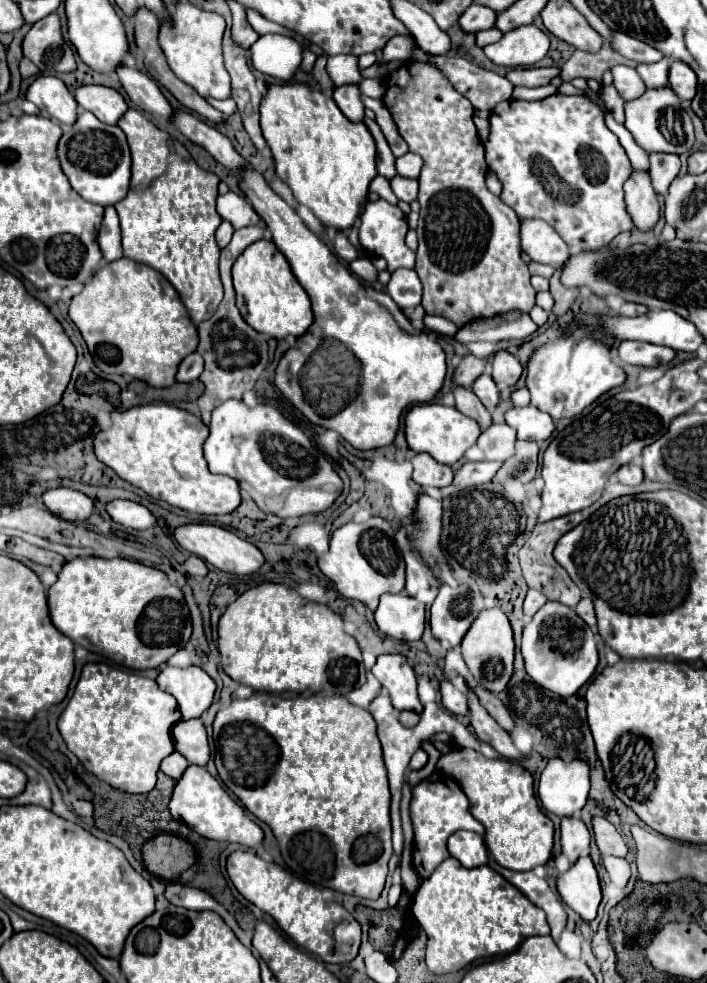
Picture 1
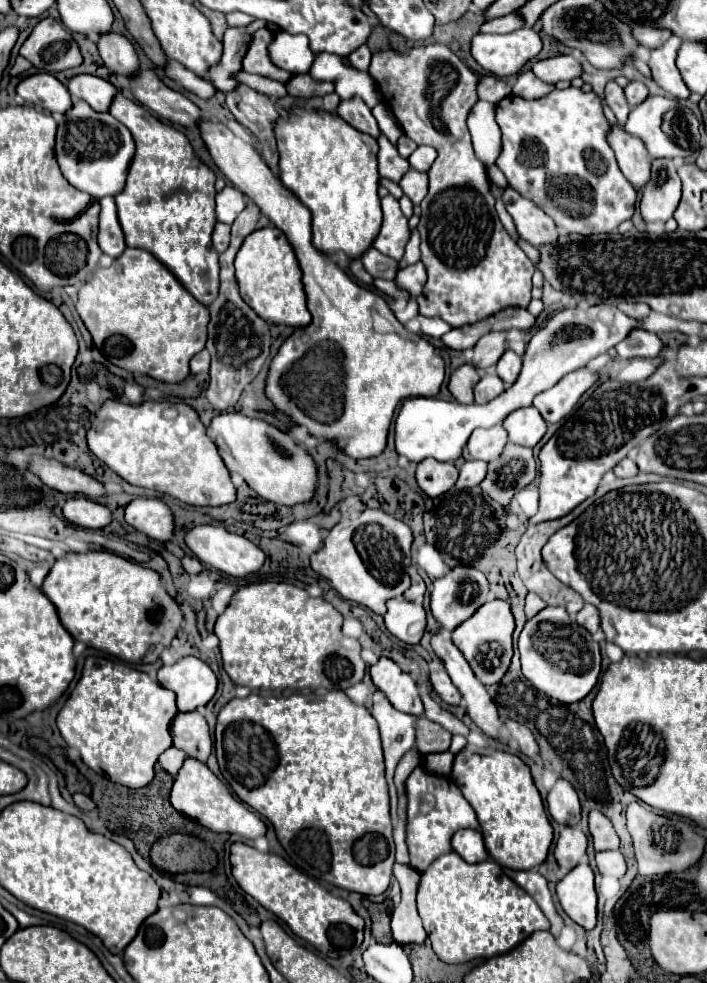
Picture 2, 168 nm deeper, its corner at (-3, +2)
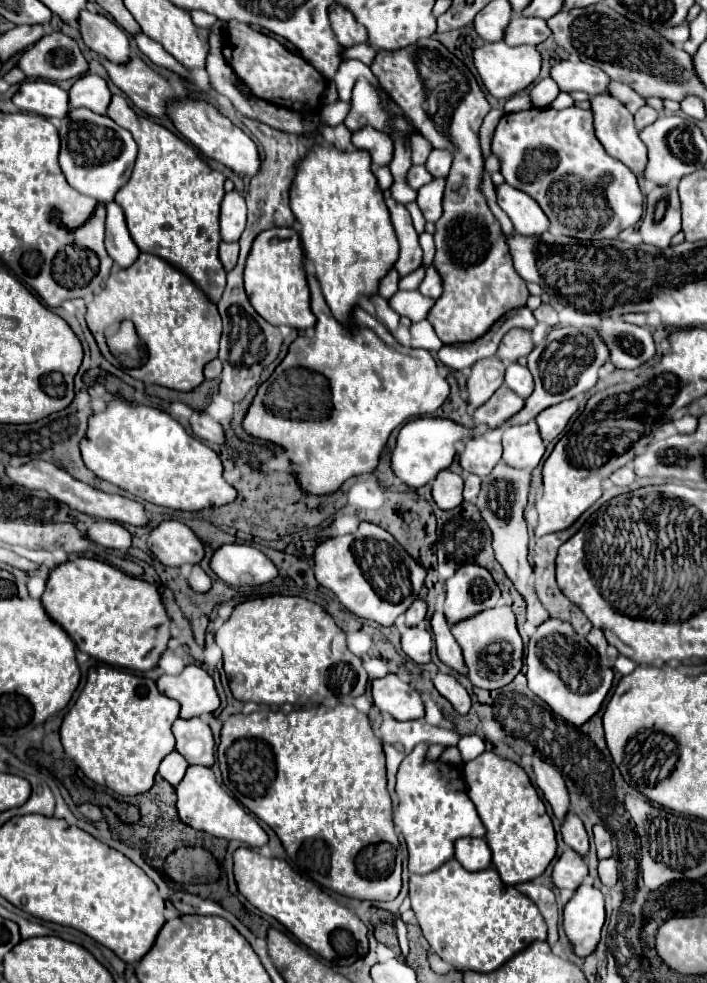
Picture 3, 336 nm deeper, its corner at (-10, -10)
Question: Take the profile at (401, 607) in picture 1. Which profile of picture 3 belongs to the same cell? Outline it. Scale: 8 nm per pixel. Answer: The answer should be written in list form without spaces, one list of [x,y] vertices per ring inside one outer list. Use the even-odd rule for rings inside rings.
[[[402,621],[396,623],[402,633],[402,649],[404,653],[414,659],[416,663],[430,663],[432,661],[432,635],[420,627],[406,627]]]

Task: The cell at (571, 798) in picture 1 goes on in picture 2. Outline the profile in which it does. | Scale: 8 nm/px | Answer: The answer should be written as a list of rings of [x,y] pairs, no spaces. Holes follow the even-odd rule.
[[[557,779],[557,783],[553,785],[553,789],[547,795],[547,803],[549,803],[549,813],[557,823],[563,825],[577,825],[581,819],[581,803],[579,803],[579,795],[573,789],[573,785],[569,781]]]

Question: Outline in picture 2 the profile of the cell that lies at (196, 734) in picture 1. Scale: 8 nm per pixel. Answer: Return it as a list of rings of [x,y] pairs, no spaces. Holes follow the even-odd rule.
[[[197,711],[177,713],[171,721],[171,737],[177,749],[183,749],[187,757],[197,761],[207,761],[211,753],[211,735],[207,729],[207,721]]]

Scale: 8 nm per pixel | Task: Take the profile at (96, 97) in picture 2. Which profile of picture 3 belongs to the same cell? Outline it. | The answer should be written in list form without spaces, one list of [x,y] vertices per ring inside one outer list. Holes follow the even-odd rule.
[[[92,73],[82,75],[72,85],[68,95],[70,95],[70,103],[74,107],[86,107],[100,115],[106,115],[106,109],[108,109],[110,97],[112,97],[106,81],[100,75],[92,75]]]

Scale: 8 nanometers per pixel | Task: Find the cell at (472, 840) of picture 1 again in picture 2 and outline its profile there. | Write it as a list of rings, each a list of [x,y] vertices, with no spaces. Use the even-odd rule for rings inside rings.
[[[459,829],[453,835],[453,851],[459,853],[467,863],[479,863],[489,859],[489,853],[483,845],[483,835],[475,829]]]

